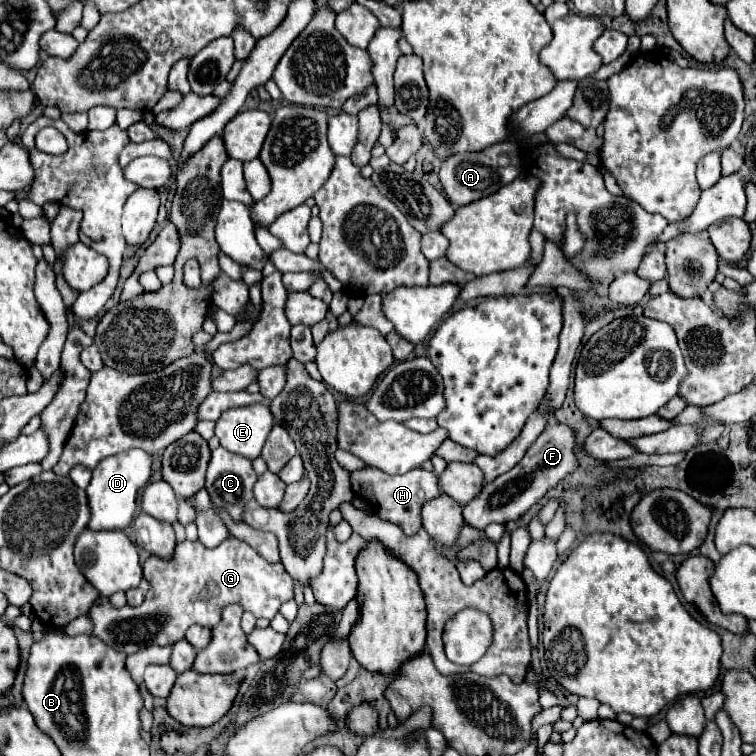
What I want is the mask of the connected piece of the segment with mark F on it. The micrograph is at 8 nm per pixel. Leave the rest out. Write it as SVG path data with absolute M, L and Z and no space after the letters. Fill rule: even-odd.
M551 417L545 431L527 449L525 457L505 475L499 475L493 483L483 487L483 491L463 507L465 521L477 529L485 529L489 523L507 523L519 519L547 491L557 487L557 483L563 477L571 475L577 467L579 461L575 457L575 431L569 425L559 423L555 417Z

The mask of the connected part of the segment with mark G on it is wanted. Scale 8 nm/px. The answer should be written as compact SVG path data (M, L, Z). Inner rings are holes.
M229 537L225 539L219 547L207 549L201 541L183 541L175 547L173 561L163 561L151 555L143 563L143 573L145 579L151 583L151 589L143 601L141 607L121 607L113 609L109 599L97 599L97 603L91 607L89 615L95 623L93 635L103 639L107 645L129 653L137 653L139 649L151 647L151 645L173 645L185 637L185 631L191 625L201 625L213 629L215 625L221 623L221 613L227 605L239 603L245 611L251 611L257 619L273 619L279 611L279 607L293 599L293 579L289 579L289 573L281 563L267 563L253 547L249 547L245 541Z

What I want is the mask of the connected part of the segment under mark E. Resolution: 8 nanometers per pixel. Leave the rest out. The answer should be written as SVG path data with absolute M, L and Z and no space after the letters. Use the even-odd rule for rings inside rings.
M249 405L225 411L215 427L221 445L231 453L255 459L261 455L265 439L269 437L275 421L265 405Z

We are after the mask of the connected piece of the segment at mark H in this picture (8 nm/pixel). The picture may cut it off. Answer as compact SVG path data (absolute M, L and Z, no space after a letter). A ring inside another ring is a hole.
M363 467L361 471L351 473L351 487L357 497L365 499L373 507L379 519L395 523L409 537L421 529L421 507L441 495L435 475L425 469L413 469L403 475L387 475L377 471L377 467Z

